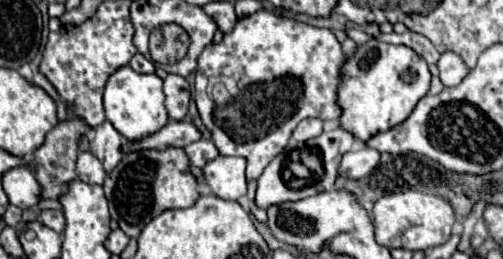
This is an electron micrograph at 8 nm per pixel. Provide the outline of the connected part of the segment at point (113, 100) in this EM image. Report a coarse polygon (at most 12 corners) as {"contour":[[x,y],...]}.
{"contour":[[121,66],[105,84],[107,120],[127,140],[161,130],[163,80]]}

